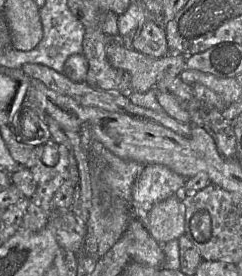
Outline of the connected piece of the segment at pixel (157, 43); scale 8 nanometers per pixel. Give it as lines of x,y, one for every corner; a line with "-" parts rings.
146,19
131,40
131,47
153,58
167,55
169,49
163,25
158,25
152,19

